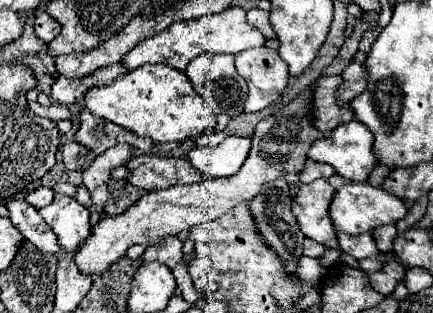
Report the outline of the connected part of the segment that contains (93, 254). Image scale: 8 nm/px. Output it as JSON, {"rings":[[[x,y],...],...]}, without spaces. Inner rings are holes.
{"rings":[[[312,87],[304,89],[288,105],[264,117],[256,125],[248,161],[240,167],[236,175],[224,179],[204,179],[194,185],[174,185],[164,191],[152,191],[142,195],[122,215],[116,217],[104,215],[102,221],[92,225],[90,237],[74,253],[74,263],[80,269],[80,273],[102,275],[104,271],[110,269],[112,263],[116,263],[120,257],[126,255],[128,247],[132,245],[158,247],[164,237],[178,237],[180,233],[188,233],[192,227],[218,219],[220,215],[228,213],[228,209],[232,209],[240,201],[254,199],[264,183],[292,171],[302,171],[310,145],[324,137],[322,131],[314,127],[312,95],[314,95]]]}

